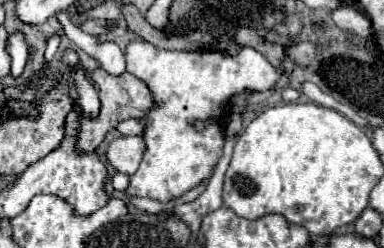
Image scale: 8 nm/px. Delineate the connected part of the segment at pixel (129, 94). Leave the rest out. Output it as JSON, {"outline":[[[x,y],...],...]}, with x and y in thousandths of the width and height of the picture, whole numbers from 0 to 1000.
{"outline":[[[260,274],[260,282],[245,282],[240,315],[245,315],[245,339],[255,347],[255,363],[260,363],[255,379],[266,395],[266,460],[255,476],[245,476],[245,492],[234,492],[234,476],[224,476],[214,460],[214,524],[208,524],[208,556],[203,556],[203,597],[214,613],[250,605],[255,581],[276,556],[281,524],[302,516],[302,500],[313,500],[318,484],[375,476],[391,452],[391,435],[401,427],[401,395],[396,395],[396,371],[385,363],[385,347],[365,315],[344,306],[339,290],[323,290],[313,306],[292,306],[276,282]]]}

